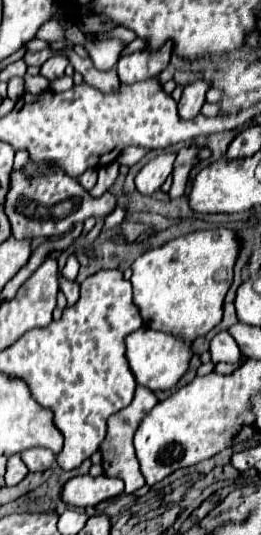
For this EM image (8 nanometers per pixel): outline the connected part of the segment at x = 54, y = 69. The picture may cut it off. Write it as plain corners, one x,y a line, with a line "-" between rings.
56,54
56,56
48,58
48,60
42,64
40,74
42,74
44,78
48,78
48,80
56,80
56,78
64,76
64,68
66,68
66,66
68,66
68,58

